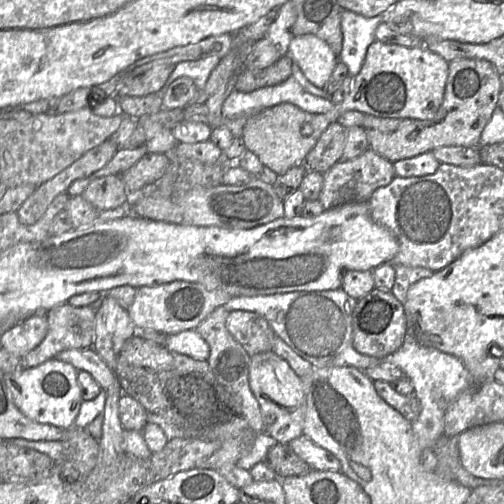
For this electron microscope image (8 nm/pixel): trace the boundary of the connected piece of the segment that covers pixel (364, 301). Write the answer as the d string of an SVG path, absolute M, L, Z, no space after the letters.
M372 289L357 300L353 312L352 341L360 354L383 359L402 346L407 332L407 316L404 305L389 290Z

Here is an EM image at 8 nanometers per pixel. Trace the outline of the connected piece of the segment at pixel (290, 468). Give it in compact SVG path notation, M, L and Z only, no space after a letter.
M276 443L268 451L265 461L280 479L304 475L312 469L288 443Z

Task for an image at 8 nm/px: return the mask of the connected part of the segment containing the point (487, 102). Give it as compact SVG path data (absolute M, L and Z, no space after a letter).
M457 59L449 62L443 102L436 115L428 120L380 118L364 114L362 128L367 134L370 149L394 163L398 160L411 158L445 146L462 146L479 148L480 136L490 121L494 109L498 106L499 94L502 89L500 75L494 66L481 59Z

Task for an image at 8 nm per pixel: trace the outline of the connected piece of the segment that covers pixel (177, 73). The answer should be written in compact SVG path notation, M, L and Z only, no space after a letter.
M210 56L199 60L189 60L178 63L174 66L174 69L167 78L164 86L159 92L157 92L157 94L159 94L160 98L162 99L168 86L174 80L182 76L191 78L198 90L203 90L211 72L218 65L220 59L221 58L216 56Z

